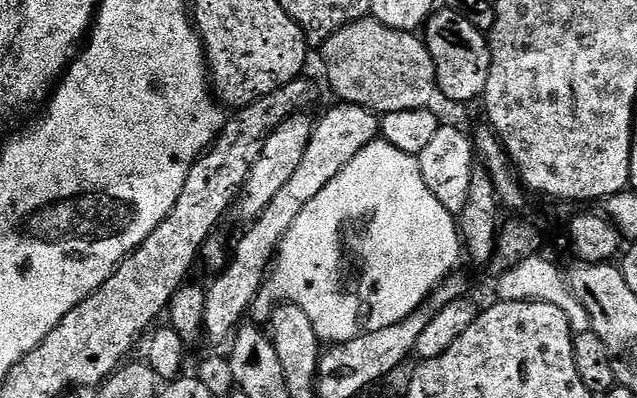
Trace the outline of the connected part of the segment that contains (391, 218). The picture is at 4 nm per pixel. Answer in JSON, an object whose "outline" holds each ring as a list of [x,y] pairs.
{"outline":[[[379,139],[351,159],[348,167],[344,167],[344,171],[300,211],[296,223],[288,227],[272,272],[254,300],[252,313],[266,319],[279,303],[295,305],[312,319],[319,342],[351,341],[368,331],[392,327],[412,315],[433,289],[455,272],[454,264],[458,257],[460,261],[462,252],[455,214],[449,213],[444,203],[428,191],[418,159]]]}

